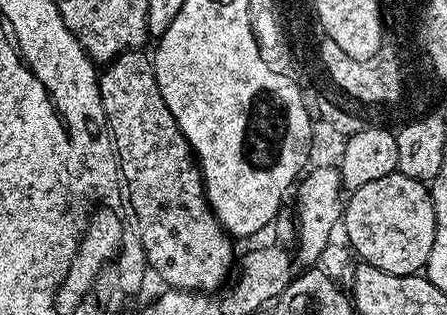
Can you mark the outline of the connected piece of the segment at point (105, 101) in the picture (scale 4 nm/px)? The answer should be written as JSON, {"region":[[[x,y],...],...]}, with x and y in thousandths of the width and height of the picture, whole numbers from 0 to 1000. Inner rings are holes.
{"region":[[[322,159],[277,165],[230,206],[219,251],[228,349],[242,378],[242,416],[251,422],[273,584],[282,600],[282,648],[291,673],[295,660],[300,721],[313,740],[329,848],[338,860],[342,851],[376,914],[418,914],[423,927],[468,933],[499,917],[523,851],[523,762],[494,724],[474,657],[465,651],[447,524],[434,505],[389,362],[380,362],[380,337],[371,337],[362,311],[342,181],[333,168],[329,178]]]}

